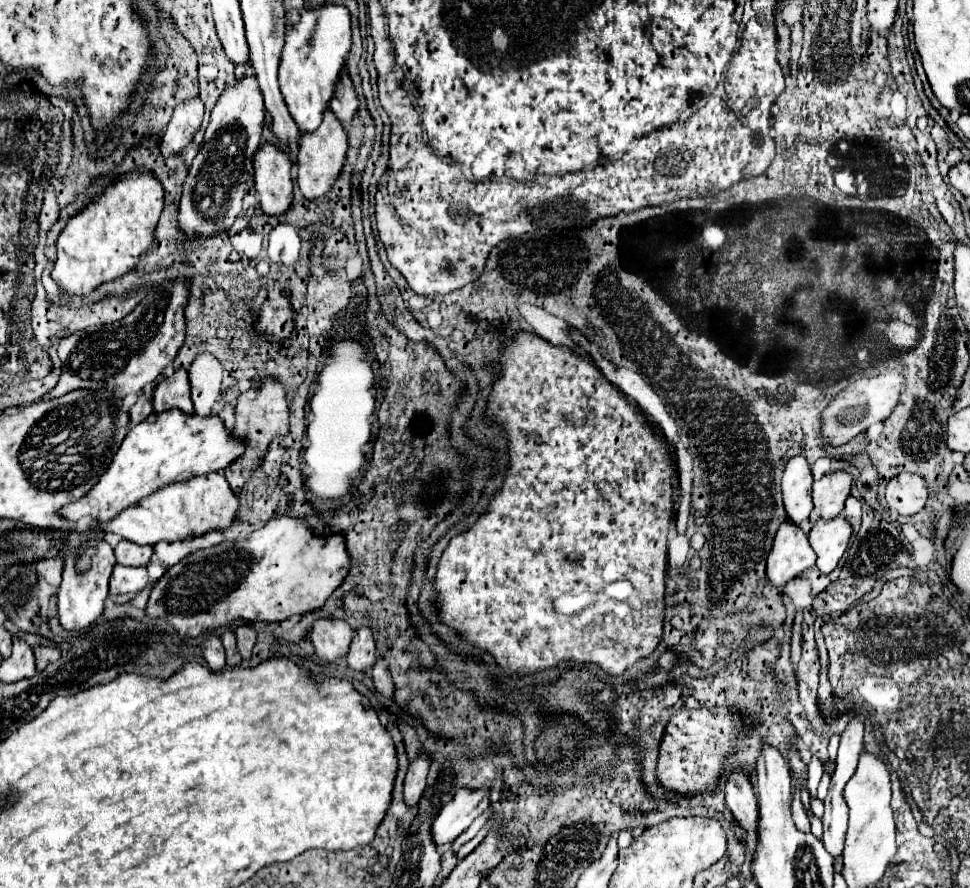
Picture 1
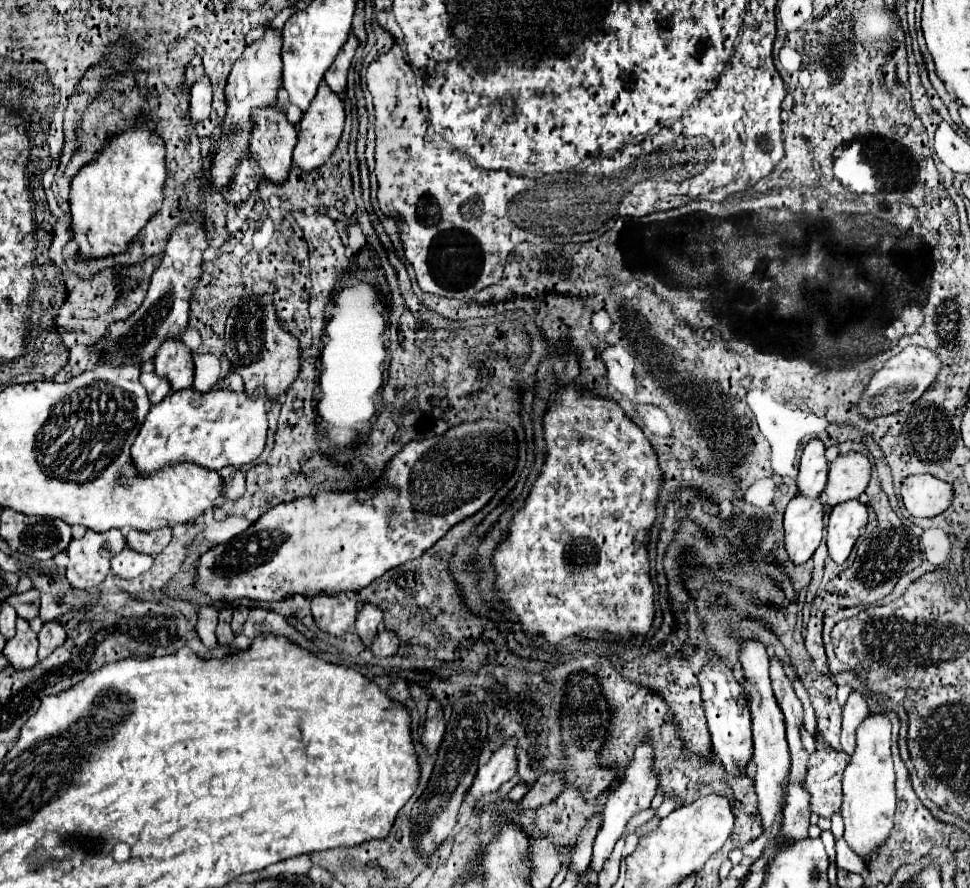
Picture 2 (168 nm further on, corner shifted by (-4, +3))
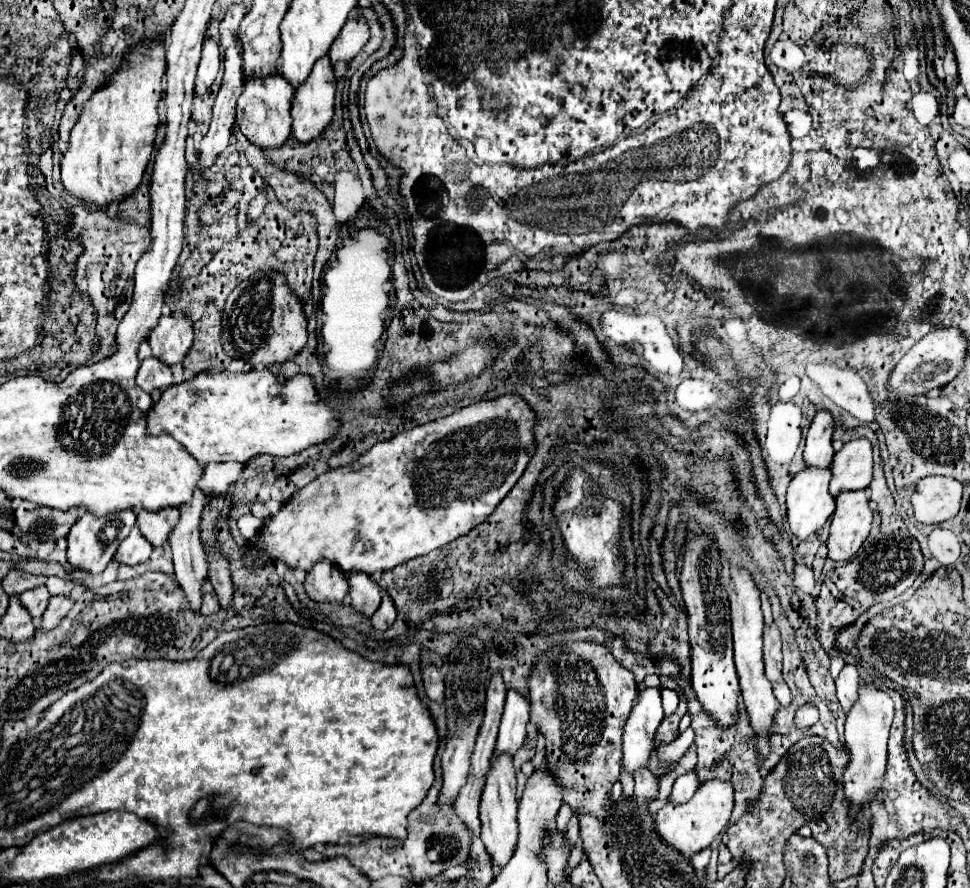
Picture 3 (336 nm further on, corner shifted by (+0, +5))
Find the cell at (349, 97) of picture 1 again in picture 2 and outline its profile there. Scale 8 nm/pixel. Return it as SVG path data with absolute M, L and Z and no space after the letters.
M350 35L346 45L340 49L336 61L330 65L328 73L324 75L324 81L328 83L328 87L338 95L346 93L346 73L348 73L348 67L350 67L356 47L358 47L358 39L354 35Z

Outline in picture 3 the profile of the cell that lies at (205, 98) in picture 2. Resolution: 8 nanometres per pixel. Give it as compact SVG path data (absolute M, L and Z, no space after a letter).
M206 37L202 45L202 59L198 63L198 73L196 73L196 95L204 95L210 89L210 85L218 75L218 65L220 65L218 45L212 37Z

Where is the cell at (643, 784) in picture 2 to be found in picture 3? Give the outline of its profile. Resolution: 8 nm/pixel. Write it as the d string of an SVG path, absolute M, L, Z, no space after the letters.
M646 687L638 693L636 703L632 707L632 715L624 725L624 767L634 775L636 769L646 767L652 745L654 733L664 719L662 709L662 693L658 687Z

